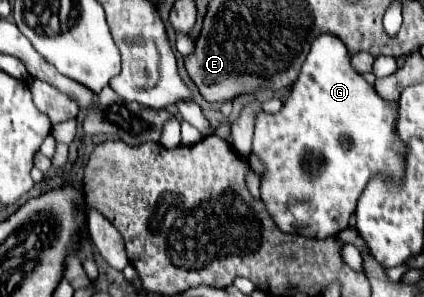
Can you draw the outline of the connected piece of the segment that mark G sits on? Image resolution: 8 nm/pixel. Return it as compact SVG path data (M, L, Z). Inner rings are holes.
M319 35L303 63L303 69L279 113L259 113L255 119L253 153L265 161L261 179L261 201L283 233L325 239L347 229L355 211L357 199L371 181L379 175L387 181L401 183L407 165L407 143L397 135L399 103L383 99L351 65L347 45L335 35Z

